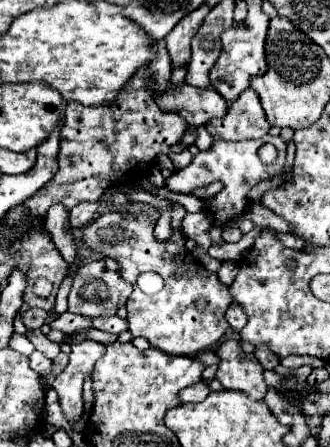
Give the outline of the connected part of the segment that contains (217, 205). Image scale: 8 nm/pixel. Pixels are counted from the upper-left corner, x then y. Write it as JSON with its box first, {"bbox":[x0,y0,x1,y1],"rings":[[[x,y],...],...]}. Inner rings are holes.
{"bbox":[166,135,286,225],"rings":[[[266,135],[266,137],[260,137],[260,139],[248,139],[248,141],[224,141],[224,139],[214,139],[212,147],[206,149],[206,151],[200,151],[192,163],[184,169],[178,169],[174,171],[168,179],[166,179],[166,187],[174,193],[184,193],[184,195],[190,195],[194,189],[200,189],[200,187],[206,187],[214,181],[220,181],[224,185],[224,189],[212,197],[202,197],[204,205],[206,205],[206,215],[218,223],[218,225],[228,225],[232,219],[236,219],[238,215],[242,215],[250,201],[248,201],[248,191],[260,183],[260,181],[266,181],[266,179],[272,179],[276,175],[282,173],[284,169],[284,163],[286,163],[286,143],[280,135],[272,137],[272,135]],[[264,143],[272,143],[276,149],[278,149],[278,159],[274,165],[264,165],[260,159],[258,159],[258,147],[264,145]]]}

